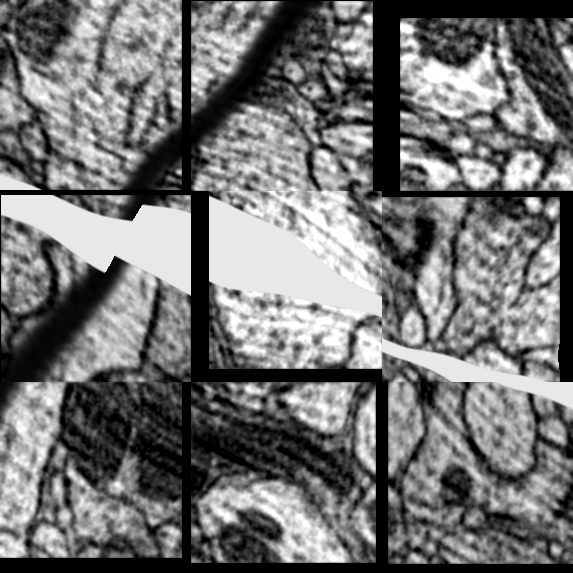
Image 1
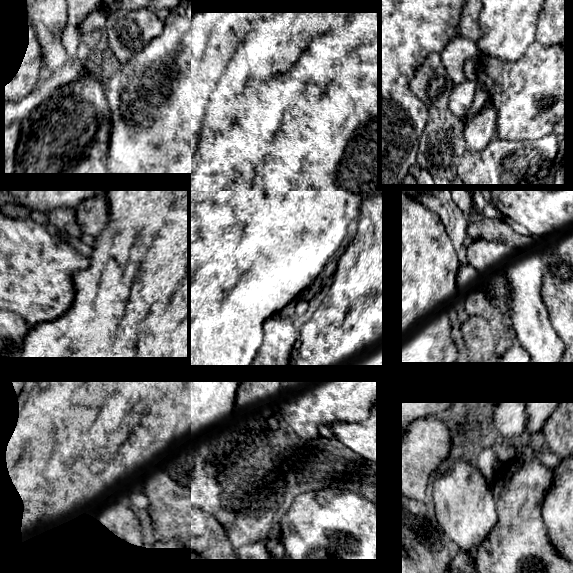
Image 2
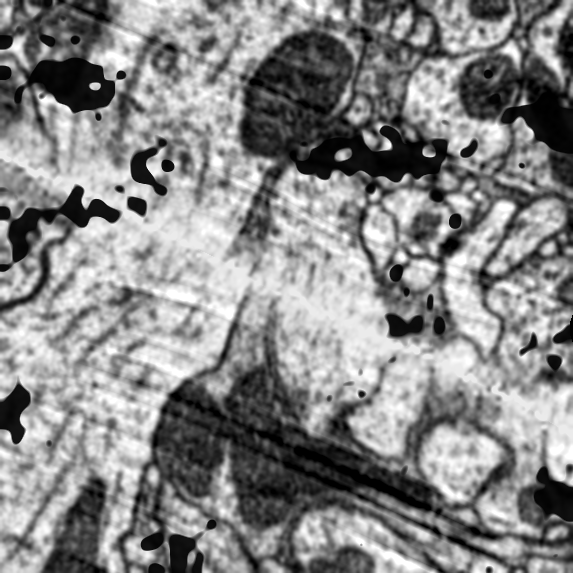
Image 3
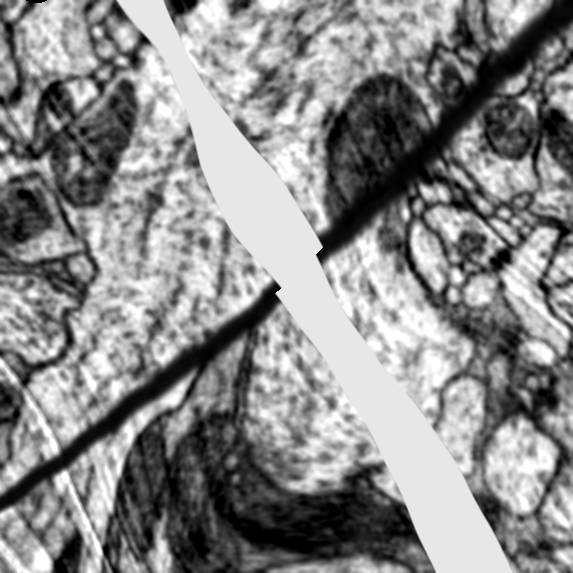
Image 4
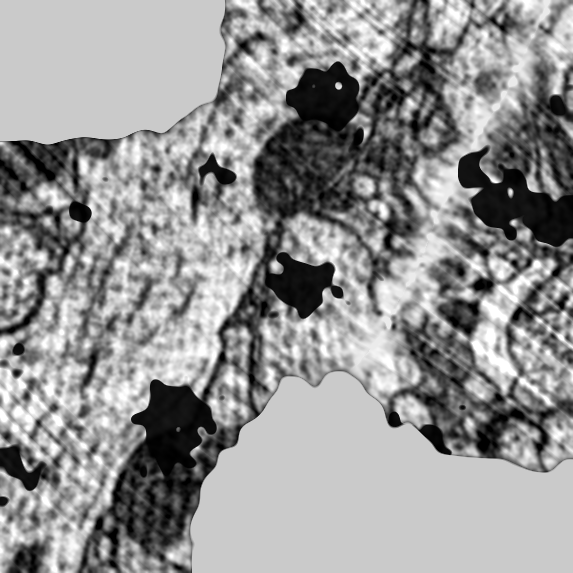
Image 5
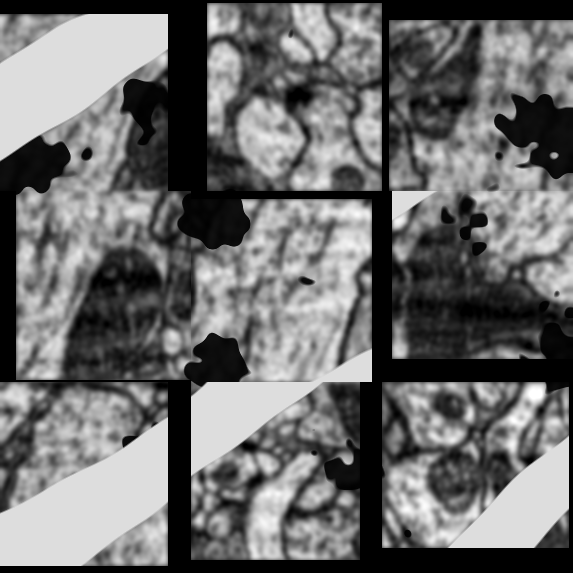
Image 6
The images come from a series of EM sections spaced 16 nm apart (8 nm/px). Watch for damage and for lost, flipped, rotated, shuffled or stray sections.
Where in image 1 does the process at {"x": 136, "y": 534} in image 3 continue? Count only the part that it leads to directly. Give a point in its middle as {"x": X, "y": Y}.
{"x": 48, "y": 536}

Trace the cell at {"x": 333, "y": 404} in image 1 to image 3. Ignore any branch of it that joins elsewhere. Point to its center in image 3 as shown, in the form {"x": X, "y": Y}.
{"x": 381, "y": 428}

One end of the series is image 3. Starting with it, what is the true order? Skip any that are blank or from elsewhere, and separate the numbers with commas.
3, 4, 6, 5, 2, 1

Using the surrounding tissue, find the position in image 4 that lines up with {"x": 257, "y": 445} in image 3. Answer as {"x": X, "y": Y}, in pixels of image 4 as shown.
{"x": 192, "y": 502}

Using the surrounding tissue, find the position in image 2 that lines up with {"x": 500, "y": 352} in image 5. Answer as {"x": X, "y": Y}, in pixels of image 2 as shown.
{"x": 543, "y": 326}

